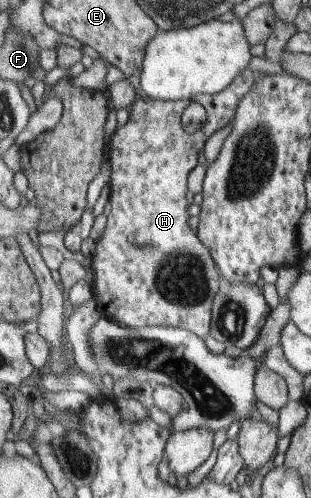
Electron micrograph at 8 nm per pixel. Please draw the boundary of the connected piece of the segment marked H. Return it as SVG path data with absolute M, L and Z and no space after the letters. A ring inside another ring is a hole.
M250 68L243 69L224 91L214 95L195 95L192 100L207 111L204 127L195 133L188 134L181 122L184 108L192 101L164 102L148 97L135 101L130 107L128 123L116 128L107 147L112 167L109 200L112 207L106 228L96 240L96 250L91 257L92 291L103 316L136 329L164 325L185 328L201 338L209 335L212 306L221 275L208 247L188 226L187 177L197 167L198 153L206 140L231 123L239 101L250 91L257 75Z

